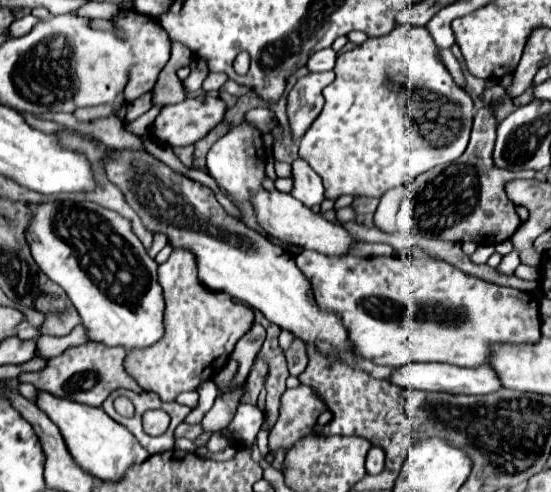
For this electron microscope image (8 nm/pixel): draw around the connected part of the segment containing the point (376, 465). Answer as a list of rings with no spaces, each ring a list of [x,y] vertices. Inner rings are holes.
[[[371,448],[367,454],[367,462],[365,468],[369,474],[379,474],[385,466],[385,452],[381,448]]]

